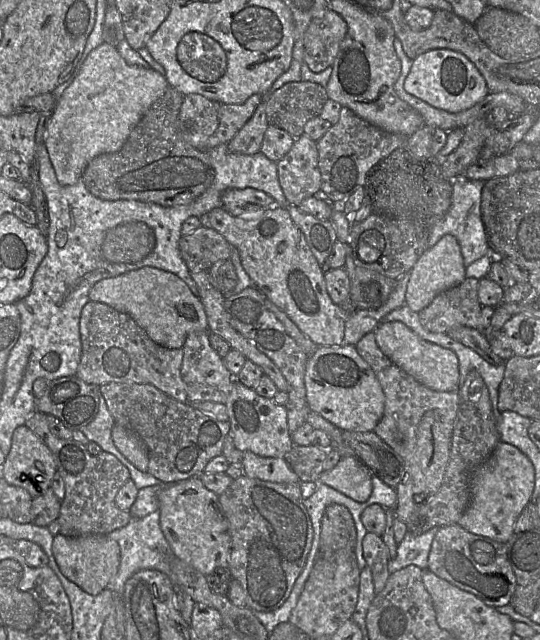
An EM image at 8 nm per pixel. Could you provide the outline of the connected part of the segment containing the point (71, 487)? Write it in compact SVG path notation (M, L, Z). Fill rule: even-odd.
M35 411L25 422L30 429L51 451L57 473L65 485L65 496L60 502L59 533L67 537L85 535L107 535L125 527L132 516L129 511L122 511L115 504L115 496L120 488L130 479L128 469L110 453L101 451L91 455L86 446L72 439L60 439L54 436L47 424L46 416Z

